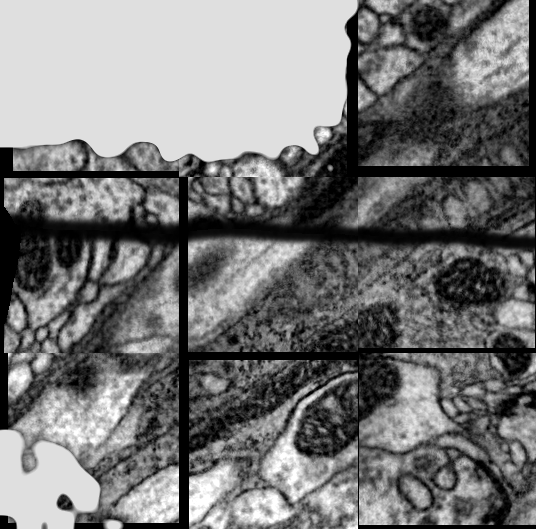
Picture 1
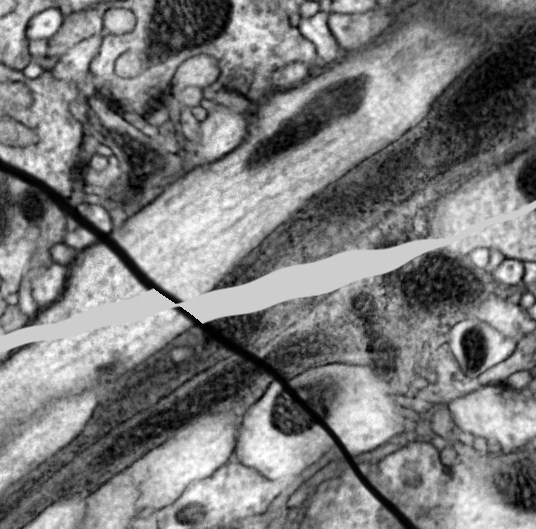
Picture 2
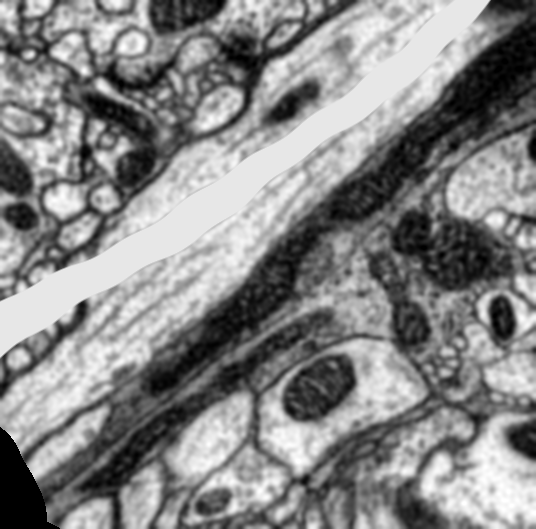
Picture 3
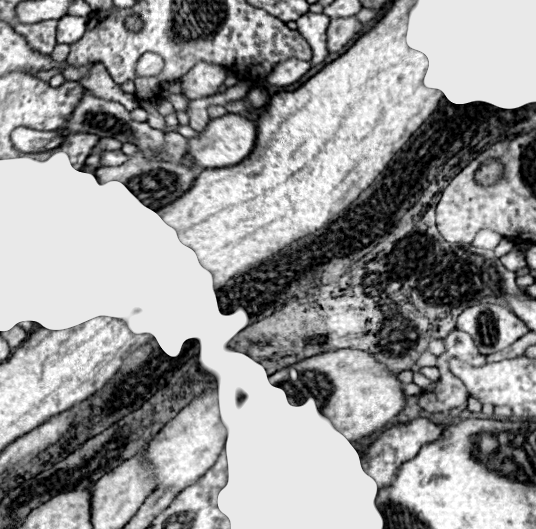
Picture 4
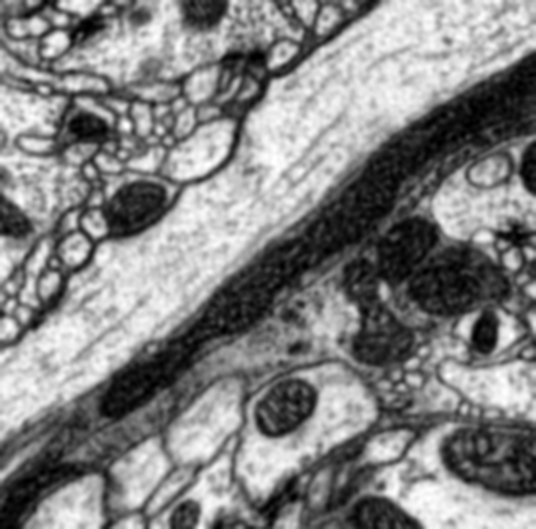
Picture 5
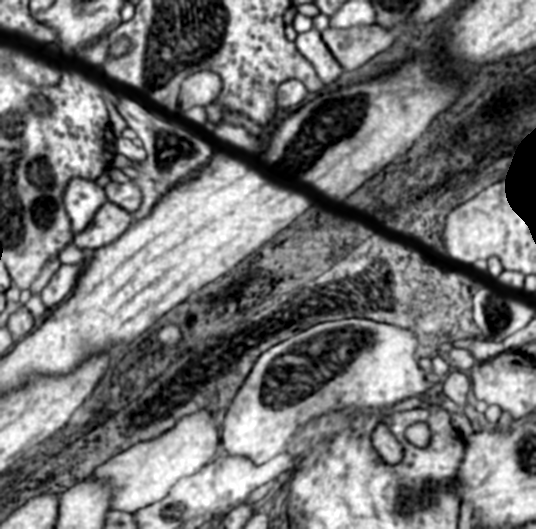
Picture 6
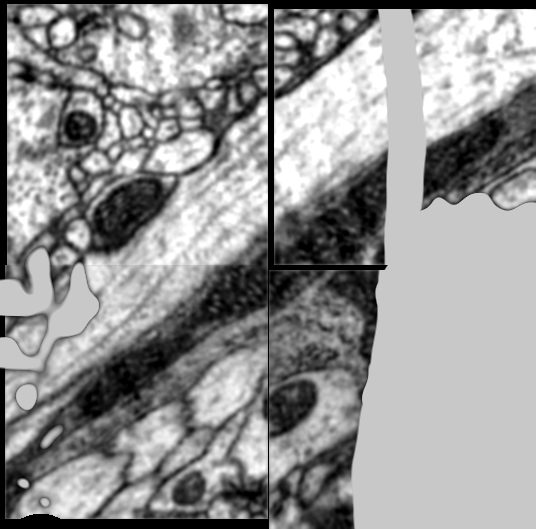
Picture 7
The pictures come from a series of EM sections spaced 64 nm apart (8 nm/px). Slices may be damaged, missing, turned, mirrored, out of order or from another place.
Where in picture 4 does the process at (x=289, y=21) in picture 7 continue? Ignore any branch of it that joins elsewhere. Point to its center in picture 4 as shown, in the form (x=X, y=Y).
(x=312, y=26)

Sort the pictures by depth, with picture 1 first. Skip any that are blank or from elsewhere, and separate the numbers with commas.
1, 6, 2, 3, 4, 5, 7

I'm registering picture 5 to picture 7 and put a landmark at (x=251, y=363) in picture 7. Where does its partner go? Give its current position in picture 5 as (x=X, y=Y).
(x=241, y=381)

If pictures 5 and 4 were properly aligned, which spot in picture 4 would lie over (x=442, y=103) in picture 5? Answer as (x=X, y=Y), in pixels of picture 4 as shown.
(x=439, y=101)

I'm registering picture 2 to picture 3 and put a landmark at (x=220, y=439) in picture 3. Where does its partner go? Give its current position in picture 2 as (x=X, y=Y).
(x=206, y=450)

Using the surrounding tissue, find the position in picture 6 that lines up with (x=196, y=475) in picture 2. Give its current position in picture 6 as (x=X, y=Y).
(x=184, y=473)

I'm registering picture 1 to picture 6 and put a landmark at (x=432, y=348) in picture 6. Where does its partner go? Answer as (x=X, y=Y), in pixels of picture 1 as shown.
(x=447, y=391)

